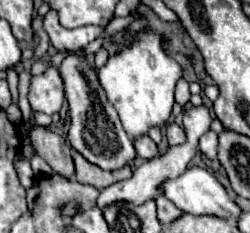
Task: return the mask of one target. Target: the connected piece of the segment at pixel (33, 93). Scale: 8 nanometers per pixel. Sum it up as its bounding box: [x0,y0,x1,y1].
[28,68,64,116]

